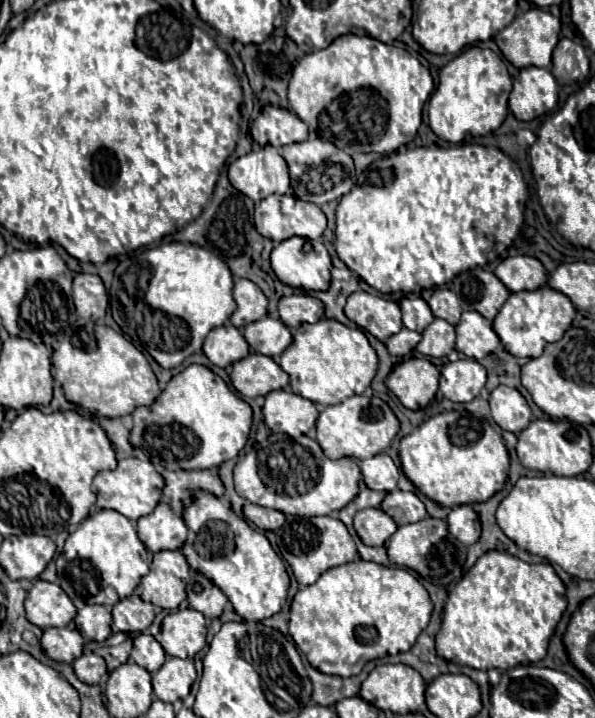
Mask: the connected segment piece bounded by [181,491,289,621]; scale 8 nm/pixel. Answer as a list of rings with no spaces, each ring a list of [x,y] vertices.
[[[205,491],[193,495],[191,505],[183,509],[183,521],[189,529],[189,537],[181,547],[187,563],[193,571],[211,579],[245,621],[263,621],[281,611],[287,601],[289,575],[259,529],[239,519],[219,497]]]

